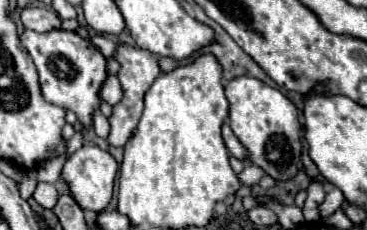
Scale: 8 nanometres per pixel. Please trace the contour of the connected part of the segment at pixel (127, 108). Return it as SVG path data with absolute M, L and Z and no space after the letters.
M117 44L117 50L115 50L115 60L121 64L119 68L119 82L121 82L121 88L123 88L123 98L113 106L113 114L109 116L109 136L107 136L107 142L111 146L125 146L125 142L129 140L131 132L135 130L139 118L141 118L141 110L143 110L143 94L149 90L149 86L155 82L155 78L161 74L161 68L159 68L159 60L147 52L147 50L141 50L141 48L131 48L127 44Z

